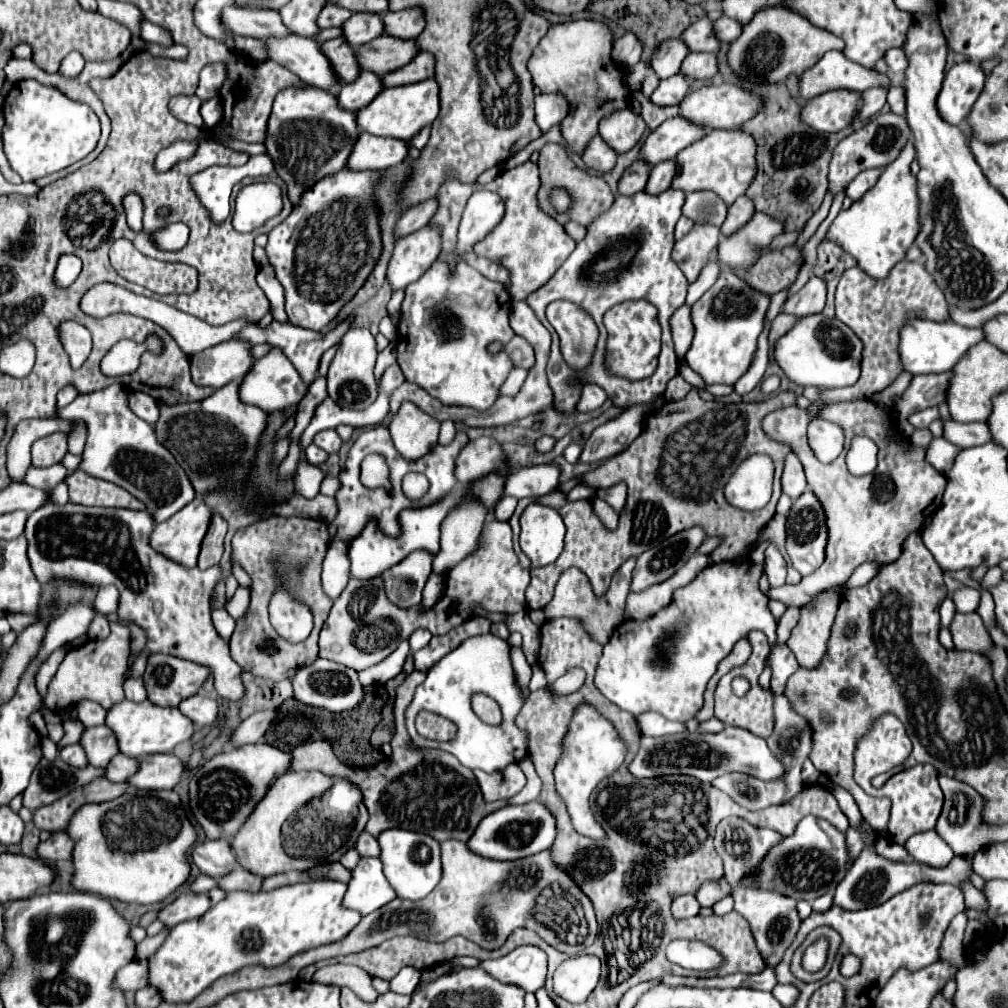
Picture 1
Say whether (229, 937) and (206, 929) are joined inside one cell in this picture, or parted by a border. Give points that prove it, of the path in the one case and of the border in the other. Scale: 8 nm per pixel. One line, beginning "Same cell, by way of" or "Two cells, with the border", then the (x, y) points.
Same cell, by way of (216, 937)

